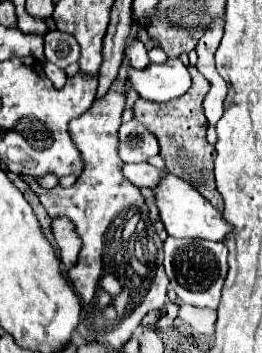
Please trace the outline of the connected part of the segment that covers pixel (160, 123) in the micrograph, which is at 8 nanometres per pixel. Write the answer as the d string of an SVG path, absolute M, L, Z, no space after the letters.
M189 65L188 70L193 84L182 97L178 97L174 101L166 101L166 103L138 99L134 105L134 119L142 121L158 137L160 157L166 161L166 171L190 181L190 185L194 185L194 189L202 197L206 197L214 207L224 209L224 201L222 201L220 193L216 191L216 183L214 183L214 173L212 173L212 169L214 169L214 145L210 145L206 141L208 123L204 117L202 106L204 97L210 89L210 83L207 85L207 80L196 66Z

